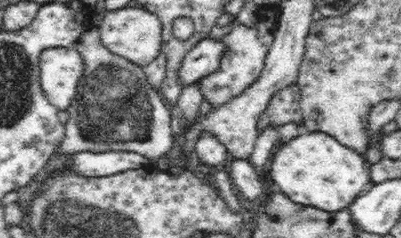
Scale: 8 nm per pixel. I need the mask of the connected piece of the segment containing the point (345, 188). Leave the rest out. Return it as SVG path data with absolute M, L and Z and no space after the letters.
M301 131L288 142L279 143L267 171L277 191L287 198L328 212L347 209L370 186L366 158L323 132Z

